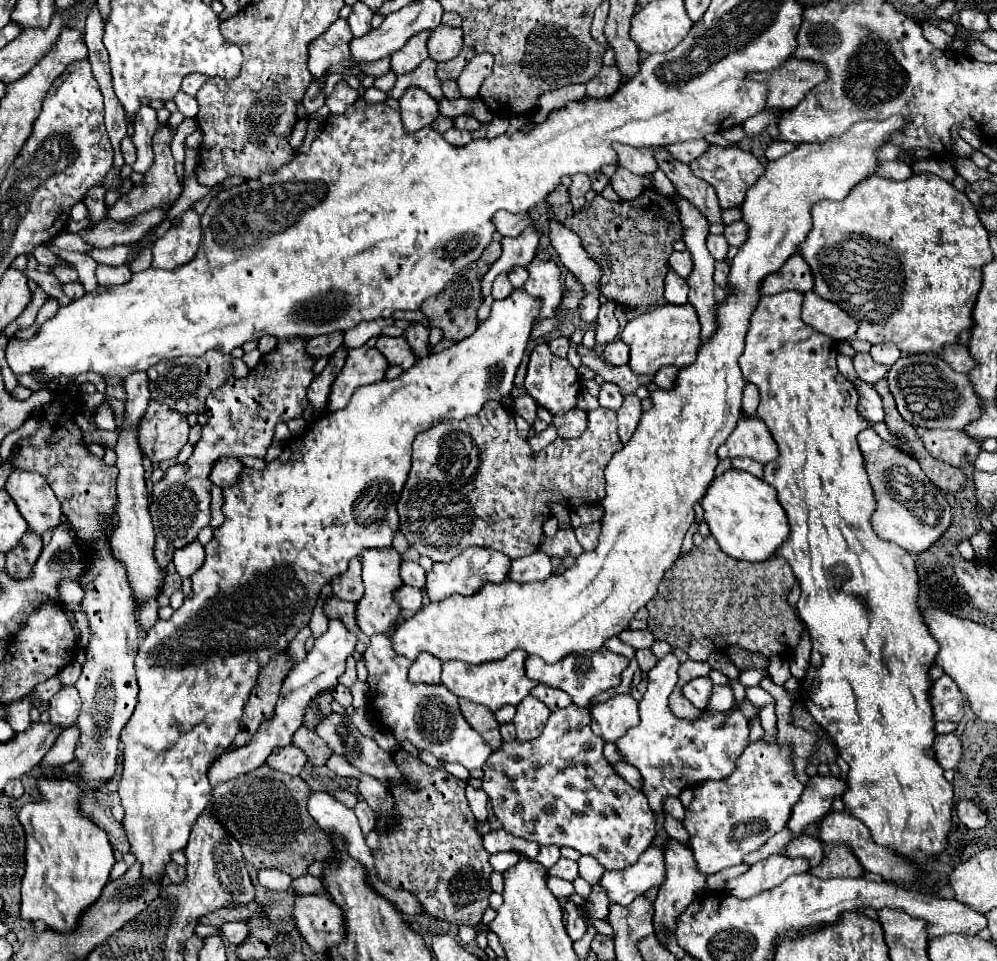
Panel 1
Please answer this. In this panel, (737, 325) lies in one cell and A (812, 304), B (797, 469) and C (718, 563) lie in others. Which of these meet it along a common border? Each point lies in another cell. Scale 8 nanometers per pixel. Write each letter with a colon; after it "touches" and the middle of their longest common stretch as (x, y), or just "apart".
A: apart
B: touches (744, 341)
C: touches (660, 581)

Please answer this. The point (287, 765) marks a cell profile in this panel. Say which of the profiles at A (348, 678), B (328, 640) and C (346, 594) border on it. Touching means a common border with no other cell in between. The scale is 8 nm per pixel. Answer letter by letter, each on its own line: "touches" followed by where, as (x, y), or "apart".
A: apart
B: touches (267, 758)
C: apart

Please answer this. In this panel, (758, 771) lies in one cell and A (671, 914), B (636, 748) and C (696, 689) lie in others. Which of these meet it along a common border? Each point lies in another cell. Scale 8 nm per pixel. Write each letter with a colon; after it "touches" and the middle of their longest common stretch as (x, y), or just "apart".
A: touches (695, 862)
B: touches (727, 776)
C: apart

